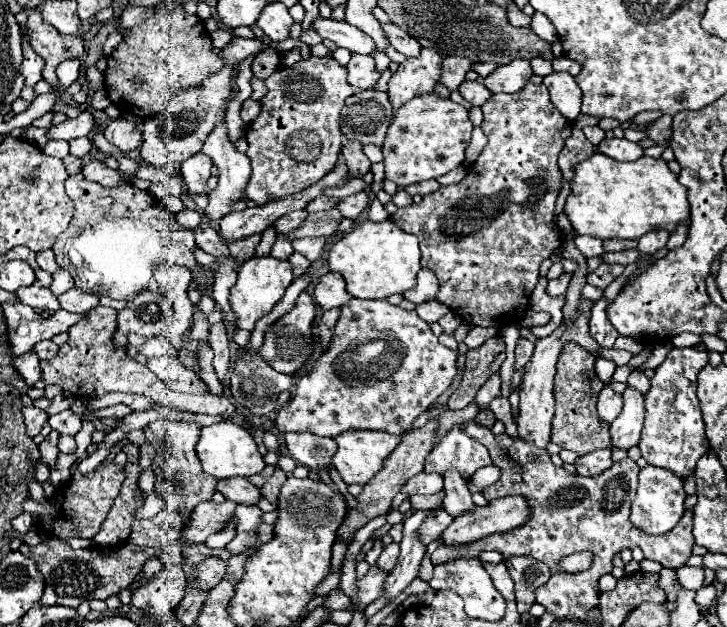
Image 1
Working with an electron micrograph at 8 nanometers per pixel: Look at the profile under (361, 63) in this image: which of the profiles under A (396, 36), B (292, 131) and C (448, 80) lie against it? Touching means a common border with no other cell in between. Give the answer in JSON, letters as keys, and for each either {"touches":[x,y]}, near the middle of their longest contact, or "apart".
{"A":"apart","B":{"touches":[348,81]},"C":"apart"}

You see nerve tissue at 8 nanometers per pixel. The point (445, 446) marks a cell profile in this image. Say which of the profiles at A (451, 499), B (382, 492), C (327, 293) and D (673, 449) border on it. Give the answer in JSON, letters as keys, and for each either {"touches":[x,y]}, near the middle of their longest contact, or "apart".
{"A":{"touches":[456,472]},"B":{"touches":[426,457]},"C":"apart","D":"apart"}

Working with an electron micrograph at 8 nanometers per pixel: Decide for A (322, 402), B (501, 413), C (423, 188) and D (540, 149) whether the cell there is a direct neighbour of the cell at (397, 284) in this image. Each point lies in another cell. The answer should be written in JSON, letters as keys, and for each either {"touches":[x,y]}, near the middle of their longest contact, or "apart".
{"A":{"touches":[368,299]},"B":"apart","C":"apart","D":{"touches":[413,235]}}

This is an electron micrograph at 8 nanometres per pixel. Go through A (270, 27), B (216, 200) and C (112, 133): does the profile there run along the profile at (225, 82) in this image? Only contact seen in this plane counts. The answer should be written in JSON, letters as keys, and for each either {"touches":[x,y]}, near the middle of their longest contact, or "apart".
{"A":"apart","B":{"touches":[210,133]},"C":{"touches":[141,139]}}

